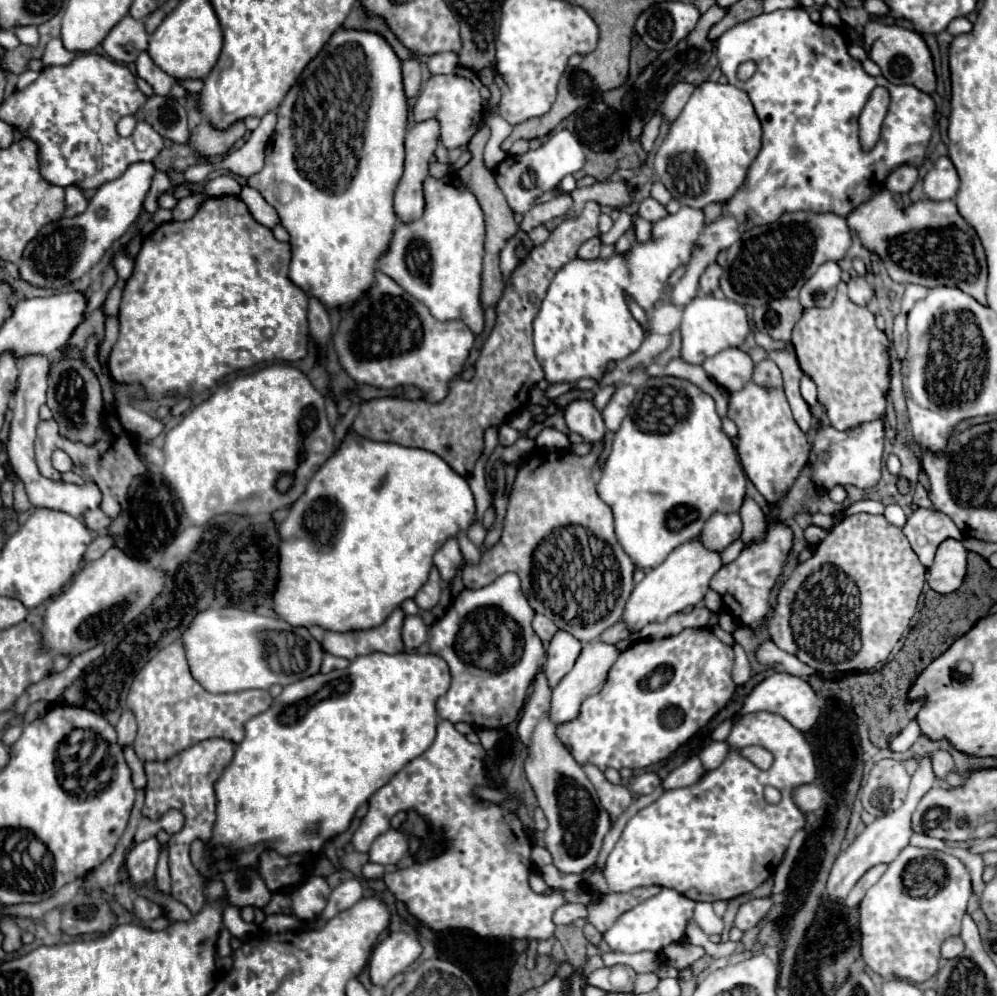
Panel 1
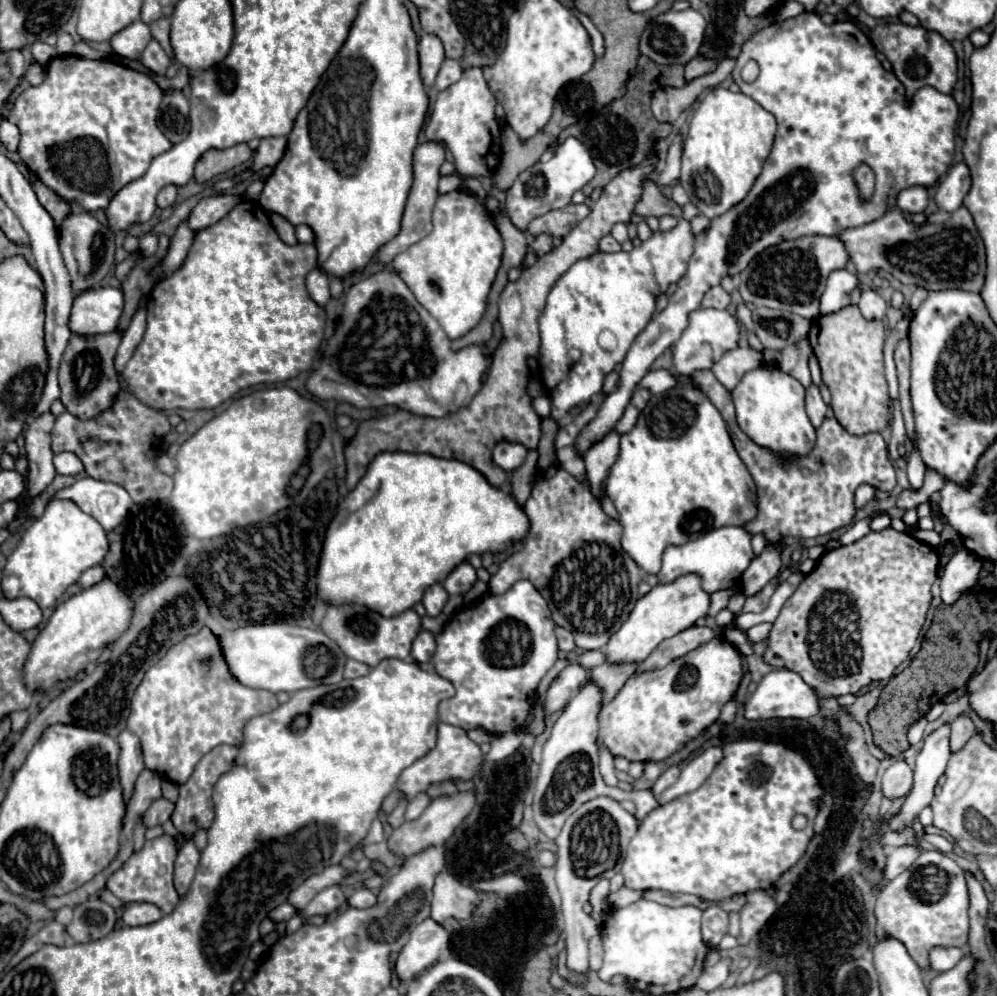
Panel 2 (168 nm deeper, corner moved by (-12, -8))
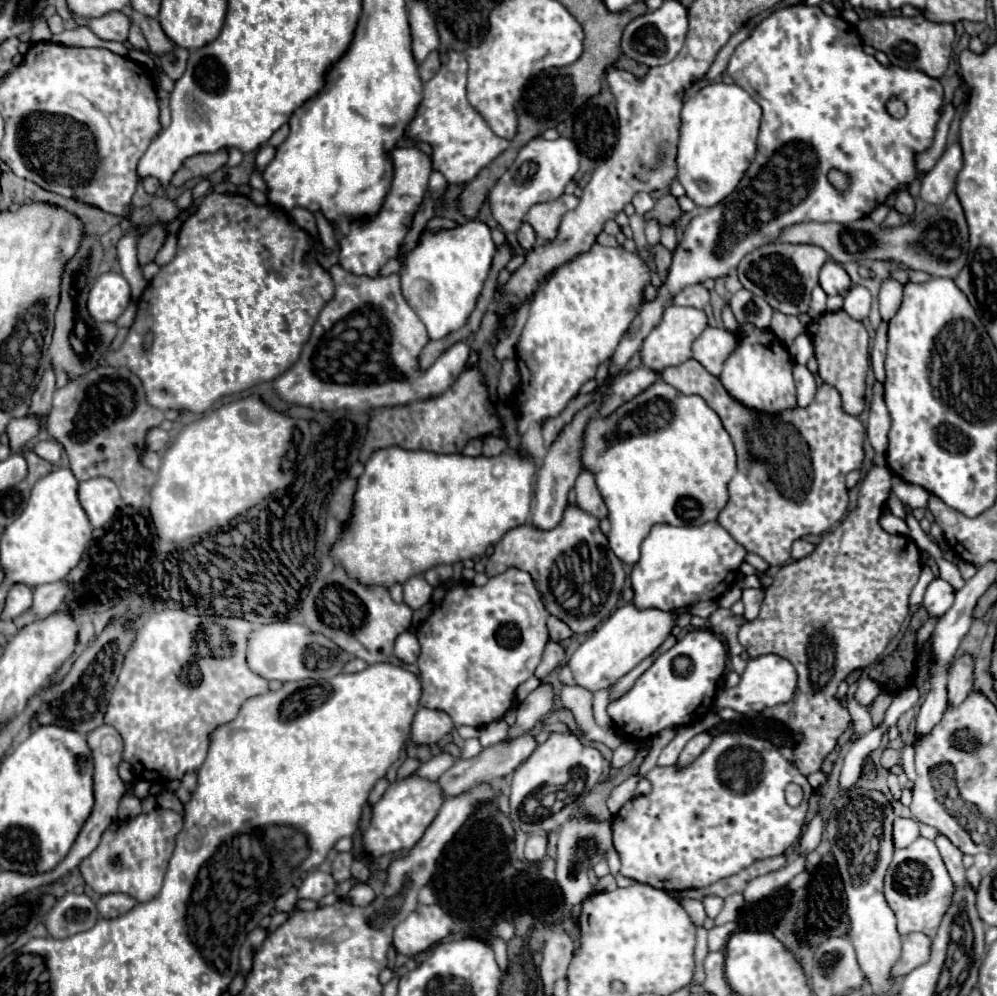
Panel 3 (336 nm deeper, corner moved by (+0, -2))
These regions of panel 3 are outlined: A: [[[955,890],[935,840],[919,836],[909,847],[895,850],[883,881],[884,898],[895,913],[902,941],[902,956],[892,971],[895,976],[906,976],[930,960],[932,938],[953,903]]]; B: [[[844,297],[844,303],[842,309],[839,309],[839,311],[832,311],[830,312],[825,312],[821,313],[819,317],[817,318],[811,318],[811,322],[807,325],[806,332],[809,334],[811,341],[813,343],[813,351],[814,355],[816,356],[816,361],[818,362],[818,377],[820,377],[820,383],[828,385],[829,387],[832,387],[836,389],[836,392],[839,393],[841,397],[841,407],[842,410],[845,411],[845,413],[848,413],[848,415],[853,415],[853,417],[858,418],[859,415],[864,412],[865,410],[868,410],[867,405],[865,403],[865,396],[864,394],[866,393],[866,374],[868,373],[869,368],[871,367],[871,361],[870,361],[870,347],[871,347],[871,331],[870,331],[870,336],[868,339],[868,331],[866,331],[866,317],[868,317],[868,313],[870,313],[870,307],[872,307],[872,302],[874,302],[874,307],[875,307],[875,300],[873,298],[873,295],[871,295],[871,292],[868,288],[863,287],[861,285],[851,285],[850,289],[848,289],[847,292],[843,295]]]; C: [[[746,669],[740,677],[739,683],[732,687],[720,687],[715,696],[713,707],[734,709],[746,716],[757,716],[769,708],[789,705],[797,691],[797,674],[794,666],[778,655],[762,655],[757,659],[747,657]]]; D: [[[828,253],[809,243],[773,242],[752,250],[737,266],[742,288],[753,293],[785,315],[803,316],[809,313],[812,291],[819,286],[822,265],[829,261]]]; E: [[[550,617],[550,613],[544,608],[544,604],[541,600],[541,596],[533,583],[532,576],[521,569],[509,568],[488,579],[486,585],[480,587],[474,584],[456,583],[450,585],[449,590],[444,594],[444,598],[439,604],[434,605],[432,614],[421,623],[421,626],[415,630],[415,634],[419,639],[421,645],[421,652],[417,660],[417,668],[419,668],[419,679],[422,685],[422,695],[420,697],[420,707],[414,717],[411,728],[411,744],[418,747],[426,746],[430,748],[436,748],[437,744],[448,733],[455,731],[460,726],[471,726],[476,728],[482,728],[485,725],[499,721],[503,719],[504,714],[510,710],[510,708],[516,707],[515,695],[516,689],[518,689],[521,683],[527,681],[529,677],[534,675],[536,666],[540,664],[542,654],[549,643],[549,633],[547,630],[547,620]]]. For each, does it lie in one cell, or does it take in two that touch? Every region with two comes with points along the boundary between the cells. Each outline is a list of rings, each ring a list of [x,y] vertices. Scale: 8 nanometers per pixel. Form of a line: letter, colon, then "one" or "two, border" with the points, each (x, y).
A: two, border (901, 936), (918, 931), (931, 938)
B: two, border (842, 310), (853, 318), (865, 323)
C: one
D: one
E: two, border (420, 706), (442, 710), (449, 717), (455, 728)

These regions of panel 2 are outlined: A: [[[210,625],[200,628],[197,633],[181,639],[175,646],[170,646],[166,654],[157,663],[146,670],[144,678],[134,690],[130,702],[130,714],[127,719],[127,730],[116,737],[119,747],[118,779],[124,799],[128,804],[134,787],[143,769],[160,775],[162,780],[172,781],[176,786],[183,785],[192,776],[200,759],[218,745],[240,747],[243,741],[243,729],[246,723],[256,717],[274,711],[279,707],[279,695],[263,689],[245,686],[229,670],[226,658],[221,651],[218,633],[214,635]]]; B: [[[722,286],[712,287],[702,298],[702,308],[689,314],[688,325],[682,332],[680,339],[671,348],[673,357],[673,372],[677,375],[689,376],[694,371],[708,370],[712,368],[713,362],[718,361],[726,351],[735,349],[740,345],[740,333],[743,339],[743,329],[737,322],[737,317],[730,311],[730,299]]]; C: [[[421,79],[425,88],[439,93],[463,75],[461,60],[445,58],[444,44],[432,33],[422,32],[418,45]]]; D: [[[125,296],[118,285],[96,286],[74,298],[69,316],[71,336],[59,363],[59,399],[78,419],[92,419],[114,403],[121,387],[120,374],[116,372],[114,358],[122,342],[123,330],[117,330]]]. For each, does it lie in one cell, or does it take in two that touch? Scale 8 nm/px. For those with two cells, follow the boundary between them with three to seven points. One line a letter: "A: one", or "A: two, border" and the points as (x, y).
A: two, border (126, 730), (132, 732), (139, 740), (143, 765), (145, 767)
B: two, border (702, 308), (716, 308), (729, 309)
C: two, border (445, 58), (439, 66), (432, 85), (433, 88)
D: two, border (116, 330), (90, 335), (71, 334)

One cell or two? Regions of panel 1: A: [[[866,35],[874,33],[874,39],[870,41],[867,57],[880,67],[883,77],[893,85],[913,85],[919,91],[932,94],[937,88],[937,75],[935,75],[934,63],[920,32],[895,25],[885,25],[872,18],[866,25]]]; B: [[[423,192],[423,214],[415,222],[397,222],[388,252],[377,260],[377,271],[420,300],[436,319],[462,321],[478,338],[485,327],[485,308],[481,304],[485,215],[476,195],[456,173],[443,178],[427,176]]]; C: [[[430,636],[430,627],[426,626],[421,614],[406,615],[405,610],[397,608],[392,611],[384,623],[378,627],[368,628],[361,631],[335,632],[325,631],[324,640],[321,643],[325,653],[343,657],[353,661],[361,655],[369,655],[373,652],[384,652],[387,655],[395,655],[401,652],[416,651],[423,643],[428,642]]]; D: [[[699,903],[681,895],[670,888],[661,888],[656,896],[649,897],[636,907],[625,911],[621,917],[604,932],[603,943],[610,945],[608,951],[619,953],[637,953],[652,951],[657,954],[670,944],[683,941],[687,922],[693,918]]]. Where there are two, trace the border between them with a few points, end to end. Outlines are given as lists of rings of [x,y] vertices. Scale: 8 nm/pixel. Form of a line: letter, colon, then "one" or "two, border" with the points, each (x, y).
A: one
B: one
C: two, border (406, 615), (403, 618), (400, 631), (400, 636), (406, 650)
D: one

